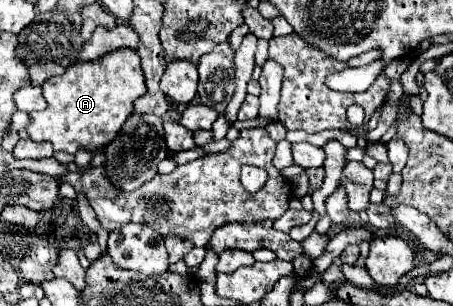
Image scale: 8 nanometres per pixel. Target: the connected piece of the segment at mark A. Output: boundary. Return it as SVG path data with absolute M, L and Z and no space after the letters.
M122 47L100 59L70 65L66 73L46 79L42 93L48 107L30 115L32 123L26 127L30 139L50 141L56 151L76 153L82 147L98 151L118 135L124 121L132 115L134 101L146 95L146 83L138 53L130 47Z

